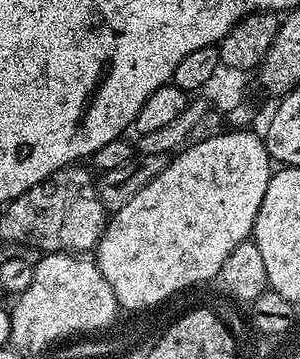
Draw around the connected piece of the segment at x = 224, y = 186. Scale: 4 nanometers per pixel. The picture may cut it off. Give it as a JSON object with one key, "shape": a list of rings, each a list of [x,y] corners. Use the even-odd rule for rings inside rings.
{"shape":[[[226,129],[223,135],[191,142],[171,158],[168,169],[164,169],[160,177],[148,181],[128,205],[109,216],[96,248],[96,262],[119,308],[132,313],[139,307],[145,312],[193,283],[213,280],[228,253],[251,238],[256,213],[260,213],[260,201],[264,201],[264,193],[268,193],[272,160],[265,142],[250,133],[246,129]]]}

